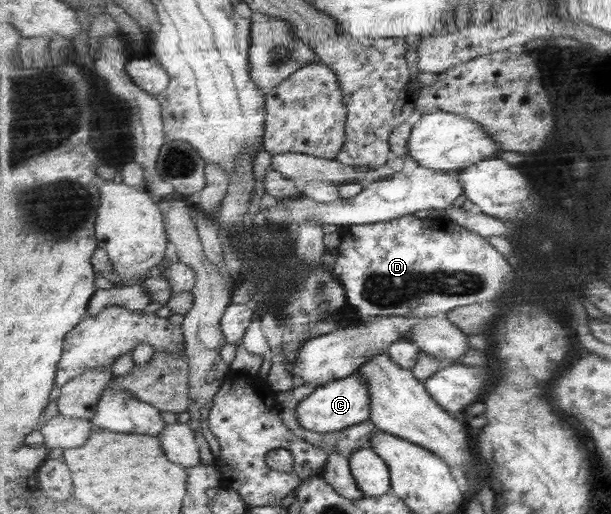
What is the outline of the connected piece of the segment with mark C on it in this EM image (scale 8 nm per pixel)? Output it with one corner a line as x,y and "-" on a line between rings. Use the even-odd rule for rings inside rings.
357,373
342,380
317,386
311,395
301,400
296,407
296,419
298,424
315,433
342,432
352,425
367,422
372,415
370,404
370,389
367,389
366,381

